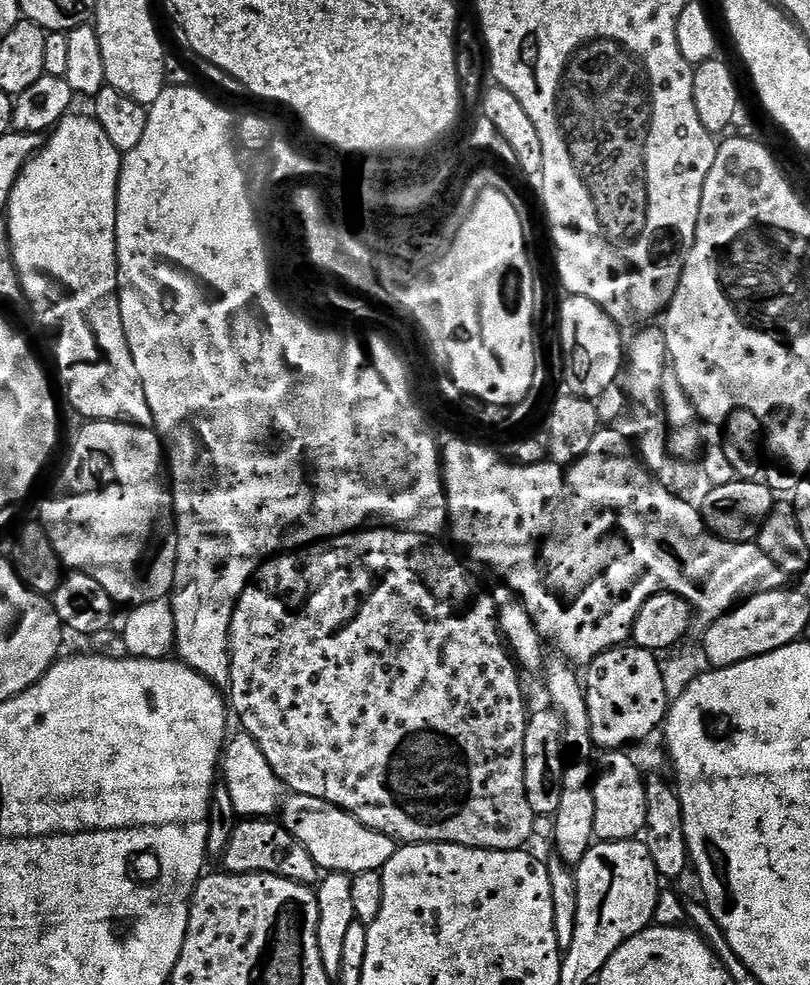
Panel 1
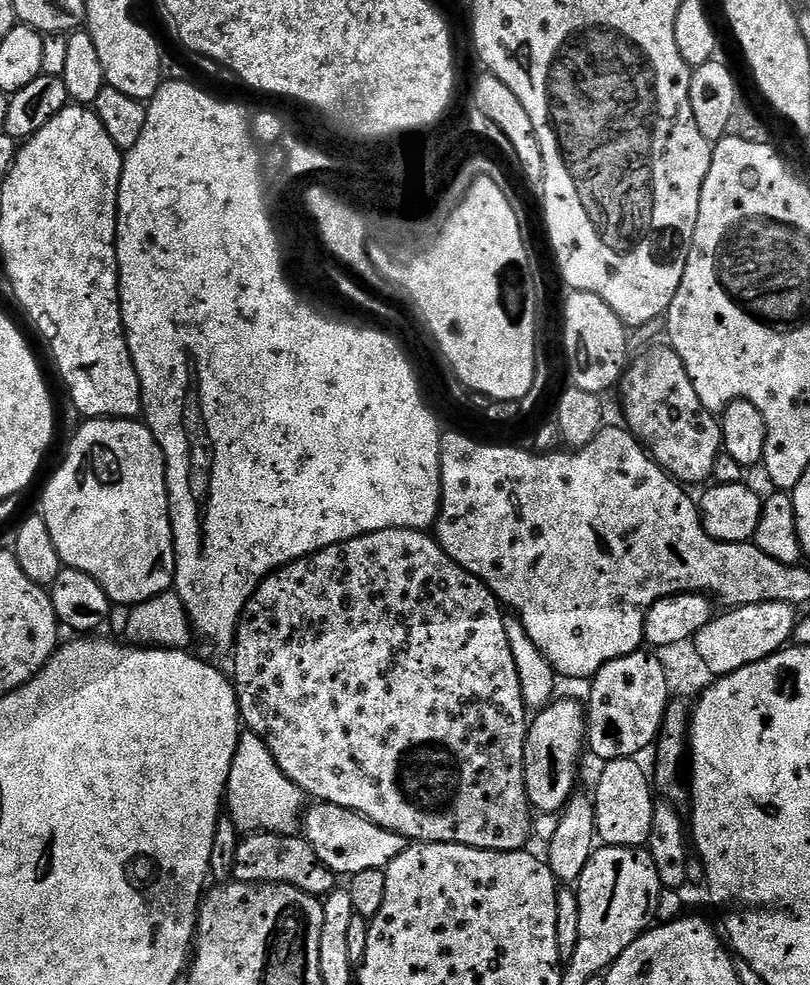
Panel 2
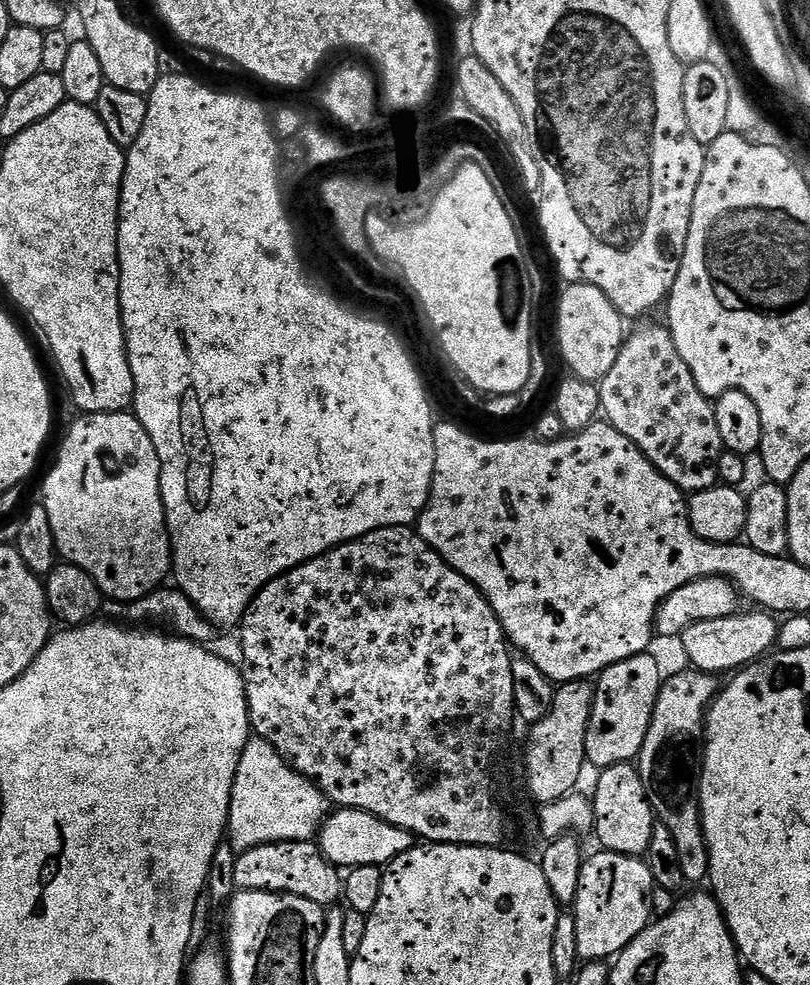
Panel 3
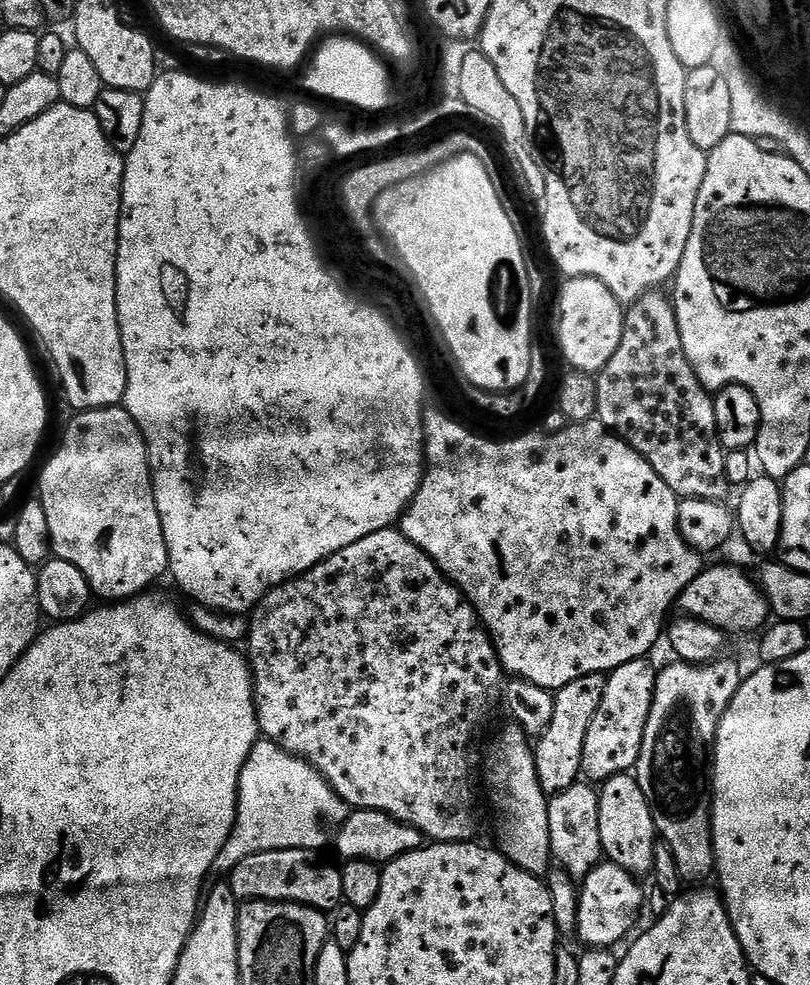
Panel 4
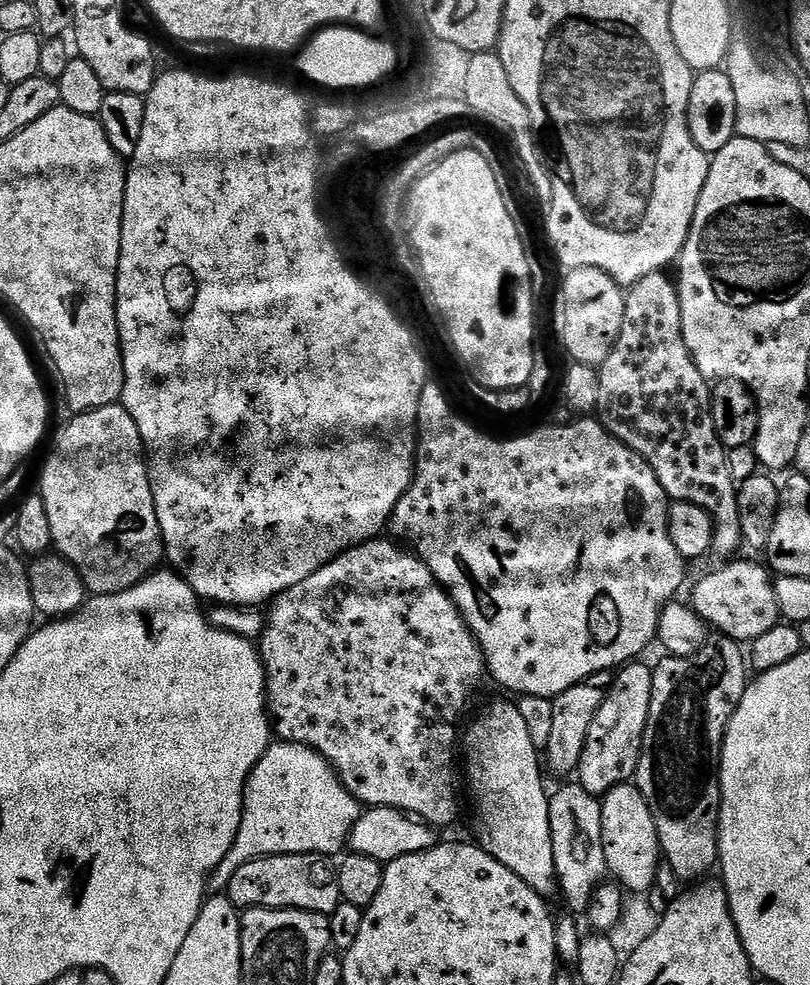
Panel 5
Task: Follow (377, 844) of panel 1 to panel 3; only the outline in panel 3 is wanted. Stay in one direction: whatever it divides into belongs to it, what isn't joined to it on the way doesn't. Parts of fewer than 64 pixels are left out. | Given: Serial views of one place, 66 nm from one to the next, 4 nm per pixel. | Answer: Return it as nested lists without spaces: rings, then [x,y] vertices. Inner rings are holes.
[[[337,807],[324,821],[318,833],[320,853],[341,870],[358,866],[388,865],[414,846],[412,833],[357,808]]]

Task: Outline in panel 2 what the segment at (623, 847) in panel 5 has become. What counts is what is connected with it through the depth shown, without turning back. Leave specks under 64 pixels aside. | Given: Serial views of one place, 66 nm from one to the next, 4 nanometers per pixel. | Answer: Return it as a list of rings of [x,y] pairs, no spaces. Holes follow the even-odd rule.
[[[636,758],[627,760],[609,760],[603,765],[600,772],[600,781],[596,784],[596,835],[601,845],[610,847],[632,847],[639,848],[647,845],[650,838],[650,818],[654,818],[654,810],[657,801],[654,797],[654,788],[650,783],[649,773],[640,765],[641,761]]]

